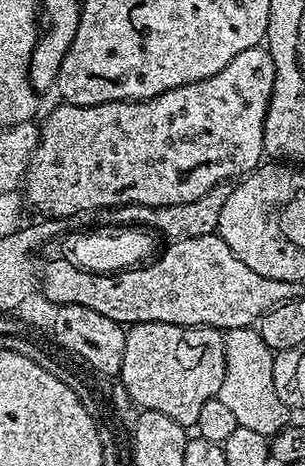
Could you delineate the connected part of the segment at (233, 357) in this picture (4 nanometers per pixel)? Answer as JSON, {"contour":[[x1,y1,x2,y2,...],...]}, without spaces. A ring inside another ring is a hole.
{"contour":[[241,327,225,332,224,353,224,385,220,385,218,398,236,415,239,425,267,433,281,431,284,426,284,408,280,397,276,397,276,385,272,385,275,352,271,351,268,345,264,345,264,337,260,337,260,333,254,327]]}

